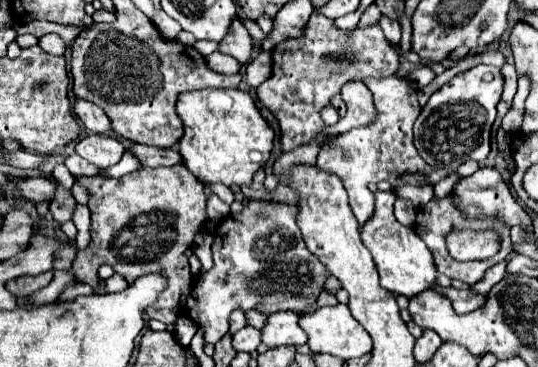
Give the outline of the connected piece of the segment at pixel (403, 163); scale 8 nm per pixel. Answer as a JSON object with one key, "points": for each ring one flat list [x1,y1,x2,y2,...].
{"points":[[388,76,384,80,362,80,366,88,372,92,374,104,376,104,376,120,368,128,356,128,350,132,344,132,336,136,334,140,326,142,318,154,318,168,334,172,348,196,350,196,350,208,358,220,358,224,364,224,374,210,374,198,368,190,368,182,390,182,394,188,400,188,404,184,412,186,434,186,438,180,448,176,450,172,440,168,430,168,424,164,424,160,418,156,414,142,412,142,412,126,420,114,420,106,416,100,416,90,400,76]]}

